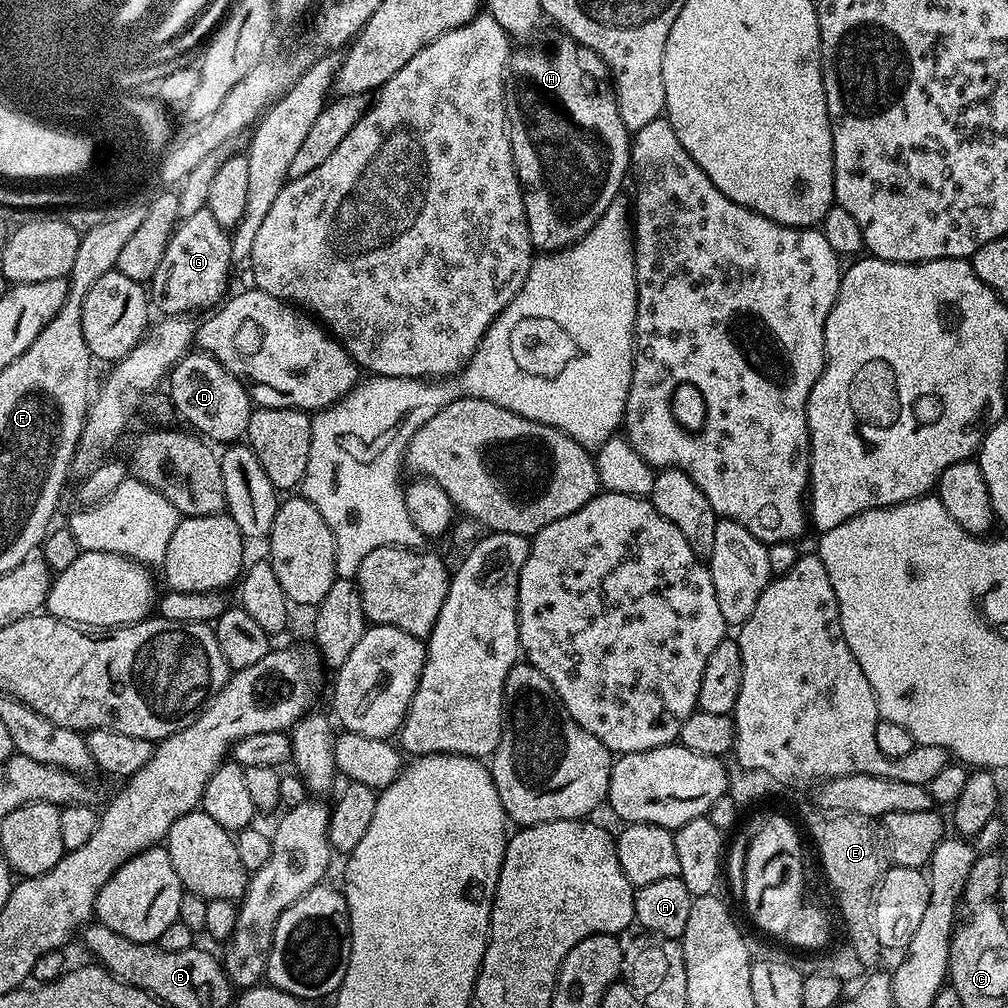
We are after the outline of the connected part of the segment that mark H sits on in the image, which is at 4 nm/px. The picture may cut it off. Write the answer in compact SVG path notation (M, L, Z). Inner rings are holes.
M563 34L557 35L557 40L553 42L552 48L524 48L528 46L520 46L520 48L511 53L508 62L508 74L504 82L504 109L506 110L506 120L508 122L508 137L510 138L510 146L512 147L512 157L514 158L514 166L516 167L516 173L520 179L520 188L524 191L524 209L526 210L526 222L528 223L528 229L530 230L530 238L532 239L533 249L539 250L541 253L545 252L561 252L563 248L569 248L571 244L577 244L577 242L584 237L584 235L590 231L598 222L598 218L602 218L602 214L611 204L617 203L618 197L616 196L620 192L620 183L623 182L624 176L629 175L630 172L630 133L628 127L622 122L622 114L618 114L618 106L616 105L616 93L614 91L614 85L609 77L608 68L602 62L602 58L598 53L590 50L586 46L582 46L577 40L572 39L571 36L565 36Z

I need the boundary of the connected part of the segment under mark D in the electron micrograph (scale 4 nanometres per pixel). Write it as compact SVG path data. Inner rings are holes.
M199 350L189 351L179 362L174 365L171 372L166 377L166 388L168 384L167 399L170 401L175 415L181 416L185 420L187 427L193 433L199 434L205 441L215 442L220 446L227 446L243 441L248 435L248 423L254 411L254 405L251 396L244 389L244 384L222 362L218 362L209 352Z

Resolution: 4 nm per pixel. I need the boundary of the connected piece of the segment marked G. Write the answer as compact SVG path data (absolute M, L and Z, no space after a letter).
M208 207L183 217L173 229L166 254L162 254L162 262L158 262L150 281L150 300L155 311L157 308L164 316L183 316L215 309L229 291L232 267L229 231L218 226Z

